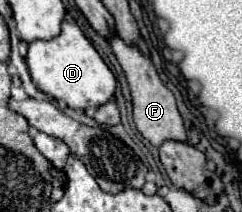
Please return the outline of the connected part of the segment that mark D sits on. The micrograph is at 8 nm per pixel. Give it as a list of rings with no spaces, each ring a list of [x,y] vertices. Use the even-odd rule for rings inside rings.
[[[67,18],[61,24],[61,34],[53,40],[33,40],[27,48],[25,56],[29,76],[37,90],[45,92],[55,100],[63,100],[73,110],[97,108],[113,98],[115,94],[115,76],[93,48],[93,44],[85,38],[75,20]]]

